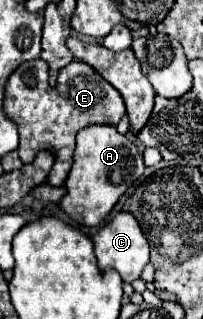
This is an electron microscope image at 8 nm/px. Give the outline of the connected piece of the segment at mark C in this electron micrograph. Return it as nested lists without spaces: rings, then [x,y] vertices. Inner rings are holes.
[[[117,212],[111,218],[111,222],[107,222],[93,236],[93,244],[95,244],[95,256],[97,256],[101,272],[107,268],[113,268],[121,274],[123,282],[129,282],[129,284],[141,276],[145,264],[149,262],[149,242],[141,232],[139,222],[129,212]]]

